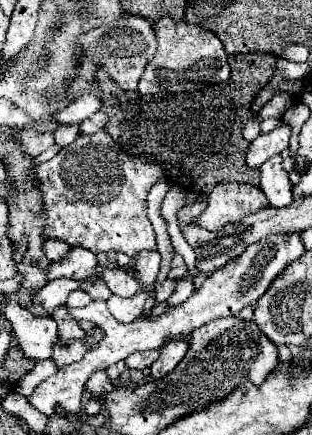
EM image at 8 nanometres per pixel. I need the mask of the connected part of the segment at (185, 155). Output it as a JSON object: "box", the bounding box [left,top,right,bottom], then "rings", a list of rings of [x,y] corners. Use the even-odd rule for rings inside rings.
{"box":[98,16,276,232],"rings":[[[160,16],[152,24],[152,30],[156,34],[158,50],[144,68],[144,74],[138,82],[140,94],[134,94],[136,100],[130,100],[132,104],[108,102],[108,98],[104,98],[104,80],[98,80],[104,110],[110,116],[106,132],[122,146],[126,154],[146,160],[160,160],[166,166],[166,178],[178,188],[198,196],[210,194],[208,206],[196,218],[196,222],[206,230],[218,232],[226,224],[238,222],[246,214],[268,208],[266,196],[258,188],[260,172],[248,170],[244,156],[250,142],[260,134],[262,118],[254,116],[252,102],[274,74],[276,58],[272,54],[258,52],[228,56],[214,32],[186,24],[184,20],[174,20],[170,16]],[[170,90],[175,90],[176,94],[162,94]],[[230,178],[238,182],[224,182]]]}

